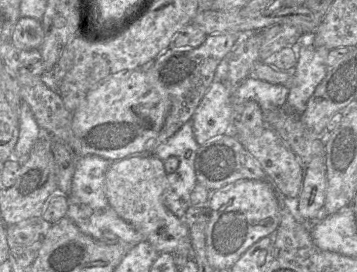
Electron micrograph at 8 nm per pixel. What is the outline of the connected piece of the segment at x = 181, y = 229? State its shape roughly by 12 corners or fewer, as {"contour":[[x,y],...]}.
{"contour":[[155,154],[111,162],[110,206],[159,253],[190,240]]}

